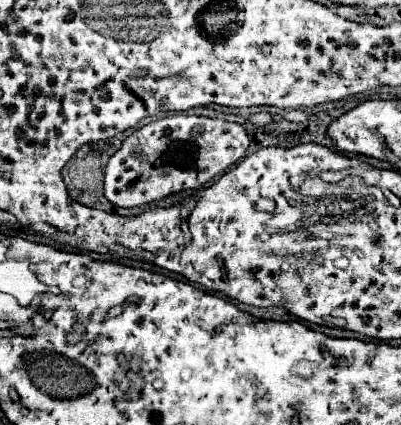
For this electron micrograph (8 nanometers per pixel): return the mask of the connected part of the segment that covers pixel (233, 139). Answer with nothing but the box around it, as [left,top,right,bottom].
[104,114,248,208]

